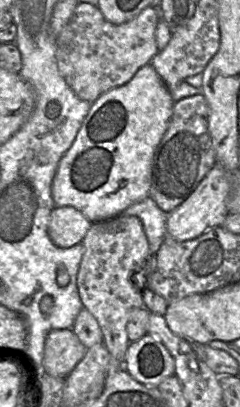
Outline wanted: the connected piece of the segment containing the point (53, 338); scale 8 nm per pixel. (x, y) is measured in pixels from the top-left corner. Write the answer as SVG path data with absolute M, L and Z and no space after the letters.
M72 328L51 330L45 340L43 372L66 378L84 357L86 349Z

